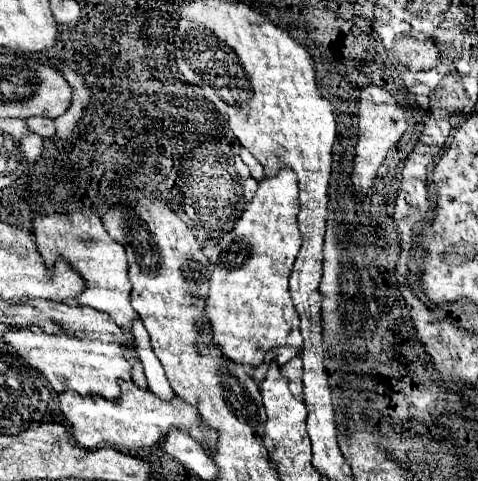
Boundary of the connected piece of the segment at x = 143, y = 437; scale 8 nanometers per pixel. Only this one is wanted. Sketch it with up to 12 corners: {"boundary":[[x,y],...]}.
{"boundary":[[120,380],[108,402],[74,390],[60,408],[80,446],[152,448],[172,428],[212,456],[214,430],[180,396]]}

